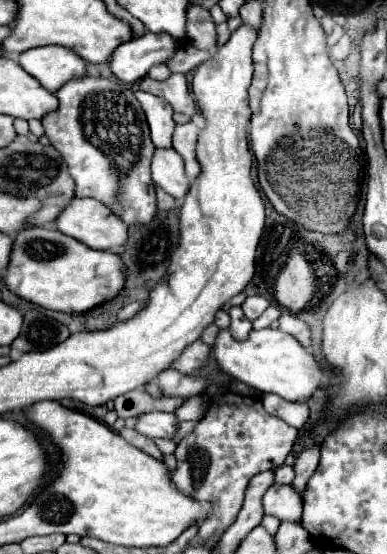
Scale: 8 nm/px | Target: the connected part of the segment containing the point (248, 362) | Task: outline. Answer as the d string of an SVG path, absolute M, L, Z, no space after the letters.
M220 330L214 342L214 358L220 370L232 378L260 392L274 392L286 400L308 400L324 386L324 372L312 352L302 348L298 340L282 330L252 330L244 342L234 340L230 330Z

